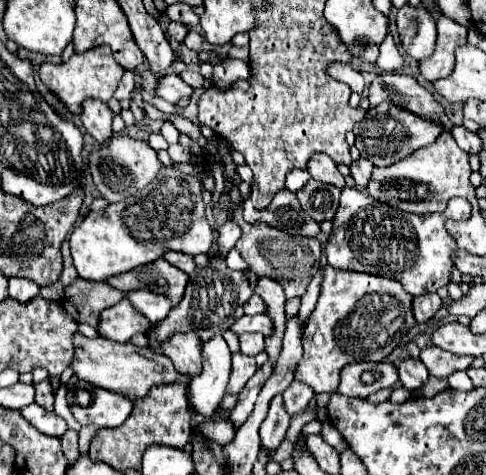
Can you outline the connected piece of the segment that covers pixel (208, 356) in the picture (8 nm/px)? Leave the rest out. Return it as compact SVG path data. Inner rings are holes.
M213 336L209 342L203 342L203 372L191 378L189 384L189 406L201 416L211 416L227 388L231 372L231 352L223 336Z

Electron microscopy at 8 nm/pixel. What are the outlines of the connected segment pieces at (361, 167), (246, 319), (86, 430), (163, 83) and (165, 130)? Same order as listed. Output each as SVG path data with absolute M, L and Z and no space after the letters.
M359 158L351 164L351 178L357 182L357 186L365 188L369 184L369 178L371 178L371 170L373 170L373 164L365 158Z
M257 314L257 316L243 316L239 318L233 326L233 332L237 334L245 334L245 332L261 332L263 336L273 334L273 322L267 314Z
M92 424L81 428L81 432L79 432L79 451L81 455L85 455L89 452L91 440L93 440L95 432L97 432L97 428Z
M167 74L165 78L159 78L159 86L157 86L157 96L161 96L163 100L177 104L183 96L191 96L193 88L189 84L185 84L181 80L181 76L177 74Z
M167 120L162 125L160 133L167 140L169 144L179 143L179 134L180 132L176 129L172 121Z

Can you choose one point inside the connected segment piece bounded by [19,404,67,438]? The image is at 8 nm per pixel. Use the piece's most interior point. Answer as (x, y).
(49, 423)

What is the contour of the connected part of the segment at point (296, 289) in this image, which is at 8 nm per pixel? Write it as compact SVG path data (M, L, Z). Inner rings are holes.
M223 172L223 178L225 178L225 188L223 188L223 194L219 198L219 206L223 210L227 210L229 218L233 218L243 234L237 242L237 250L241 252L243 260L249 264L251 272L257 274L257 276L269 276L277 282L283 282L283 288L285 288L285 296L291 300L291 298L301 298L305 292L307 292L307 286L311 282L311 278L319 272L321 268L321 244L319 240L313 236L313 238L305 238L305 236L297 236L297 238L291 238L289 234L277 230L277 228L271 228L267 224L249 224L243 220L243 202L231 202L229 198L229 192L231 188L237 188L241 178L239 174L233 176L233 180L229 180ZM287 284L287 286L285 286Z

